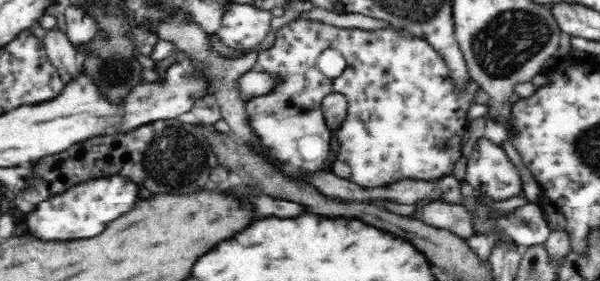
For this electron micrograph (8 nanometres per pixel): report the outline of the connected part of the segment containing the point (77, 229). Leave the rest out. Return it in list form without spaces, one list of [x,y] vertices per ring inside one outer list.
[[[106,176],[88,180],[62,190],[48,200],[36,204],[30,212],[19,215],[36,238],[92,238],[98,236],[108,222],[130,212],[138,200],[138,184],[125,176]]]

